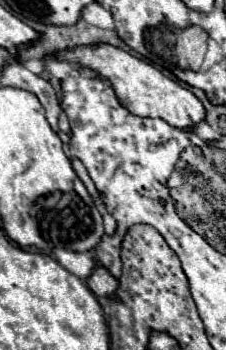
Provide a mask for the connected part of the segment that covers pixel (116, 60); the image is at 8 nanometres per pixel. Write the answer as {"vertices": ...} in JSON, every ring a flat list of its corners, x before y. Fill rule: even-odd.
{"vertices":[[101,43,101,45,93,45,93,47,77,47,77,49,61,53,59,57,65,61,75,61,83,67,91,67,91,69,99,71,99,77,111,81,121,105,127,107,133,115,159,117,159,119,167,121,169,125,183,129,183,131,193,131,195,123,205,119,203,103,189,89,181,87,177,81,165,77,153,65,129,55,123,49]]}

